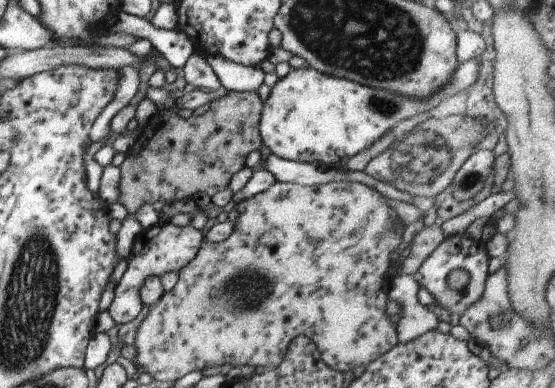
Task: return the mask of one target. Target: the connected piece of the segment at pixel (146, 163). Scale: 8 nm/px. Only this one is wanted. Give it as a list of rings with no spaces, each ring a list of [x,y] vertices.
[[[228,92],[219,99],[208,103],[210,109],[204,114],[182,118],[175,107],[165,109],[152,116],[137,137],[128,152],[125,152],[125,160],[119,166],[121,170],[120,198],[118,201],[126,210],[128,215],[134,215],[138,208],[146,202],[164,200],[166,204],[172,202],[172,198],[190,198],[192,194],[213,194],[224,190],[229,186],[231,178],[239,170],[255,158],[255,153],[262,143],[259,137],[258,124],[263,108],[263,102],[257,92]]]

